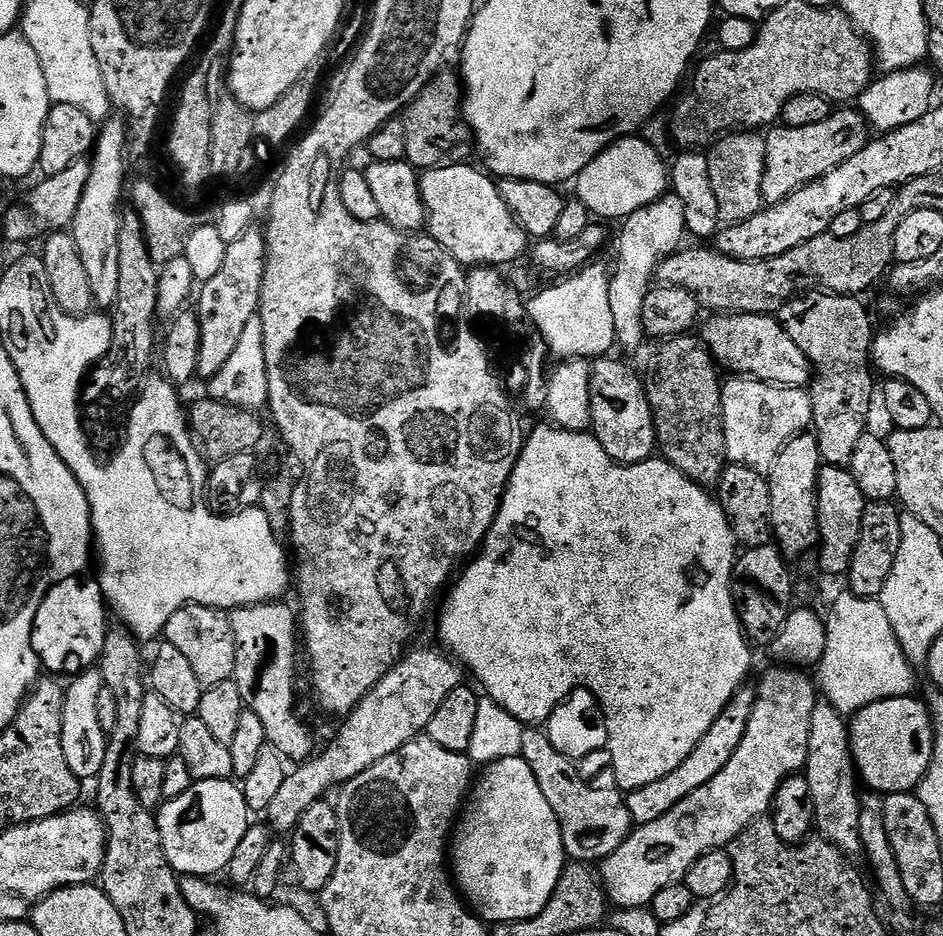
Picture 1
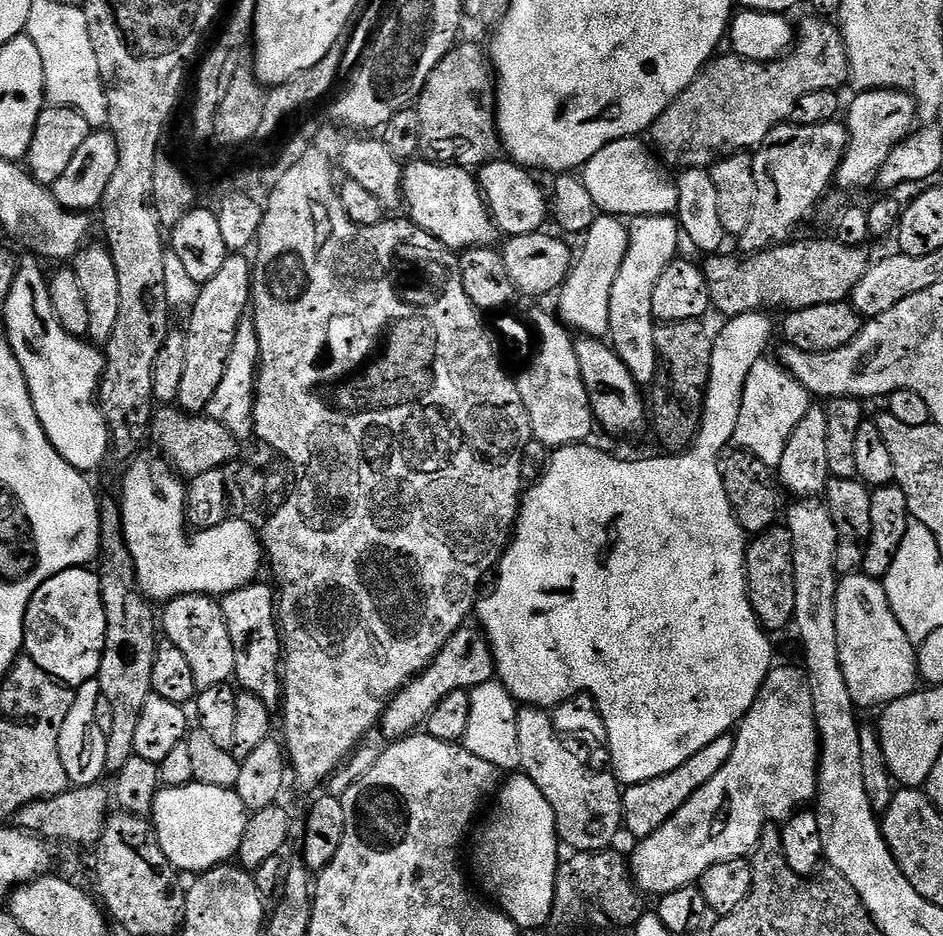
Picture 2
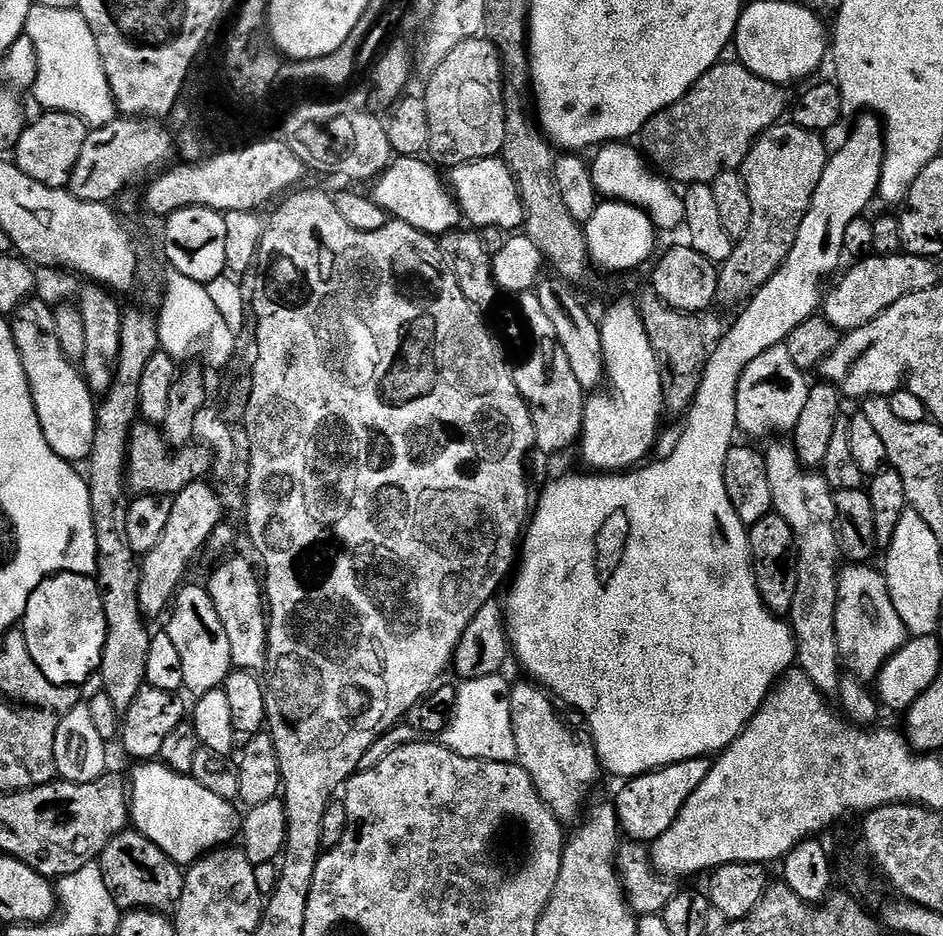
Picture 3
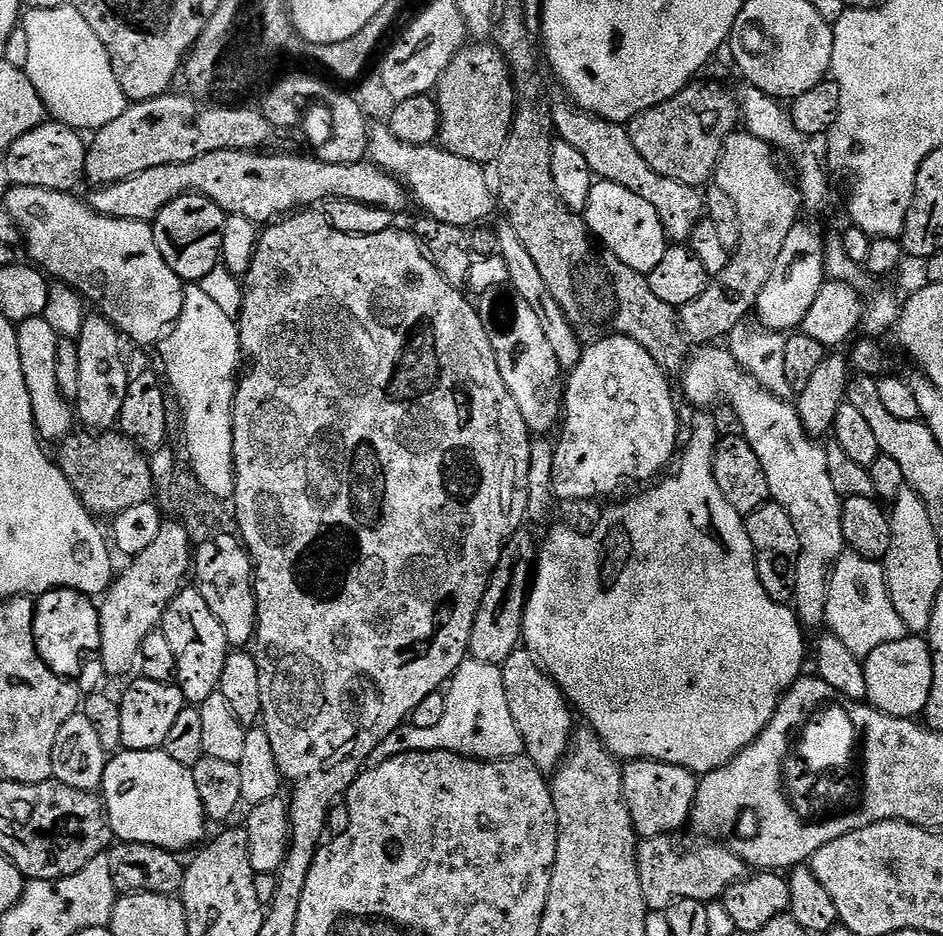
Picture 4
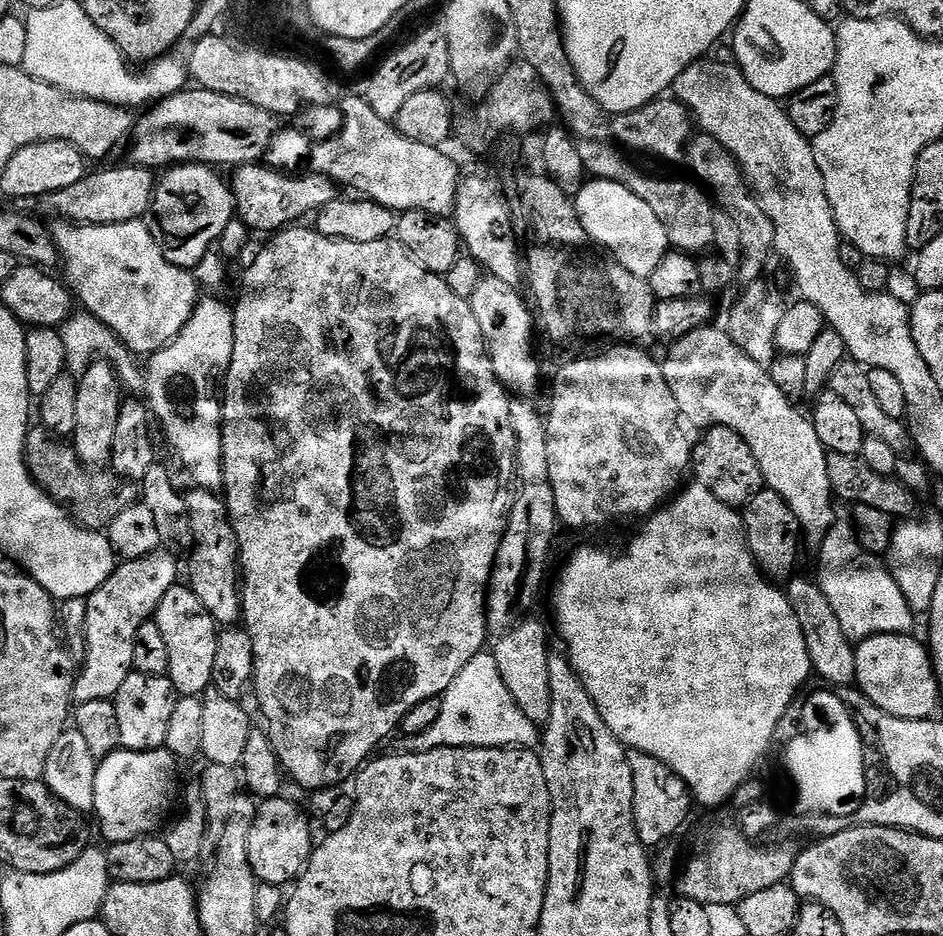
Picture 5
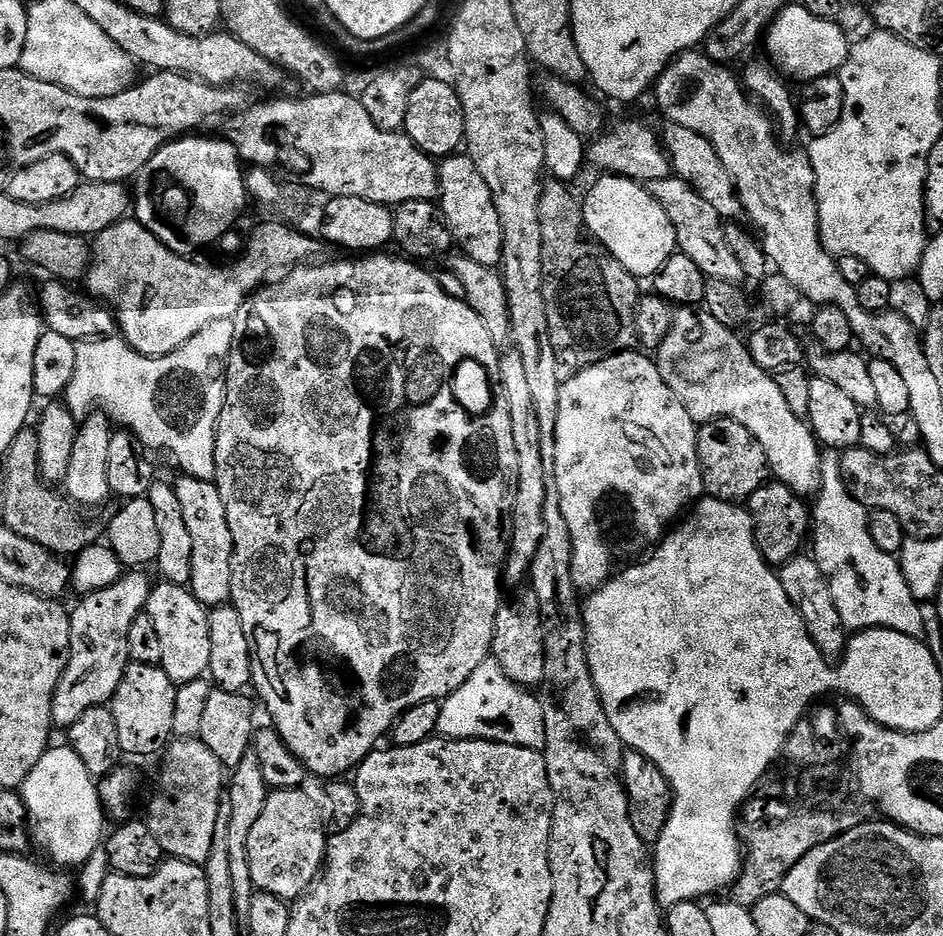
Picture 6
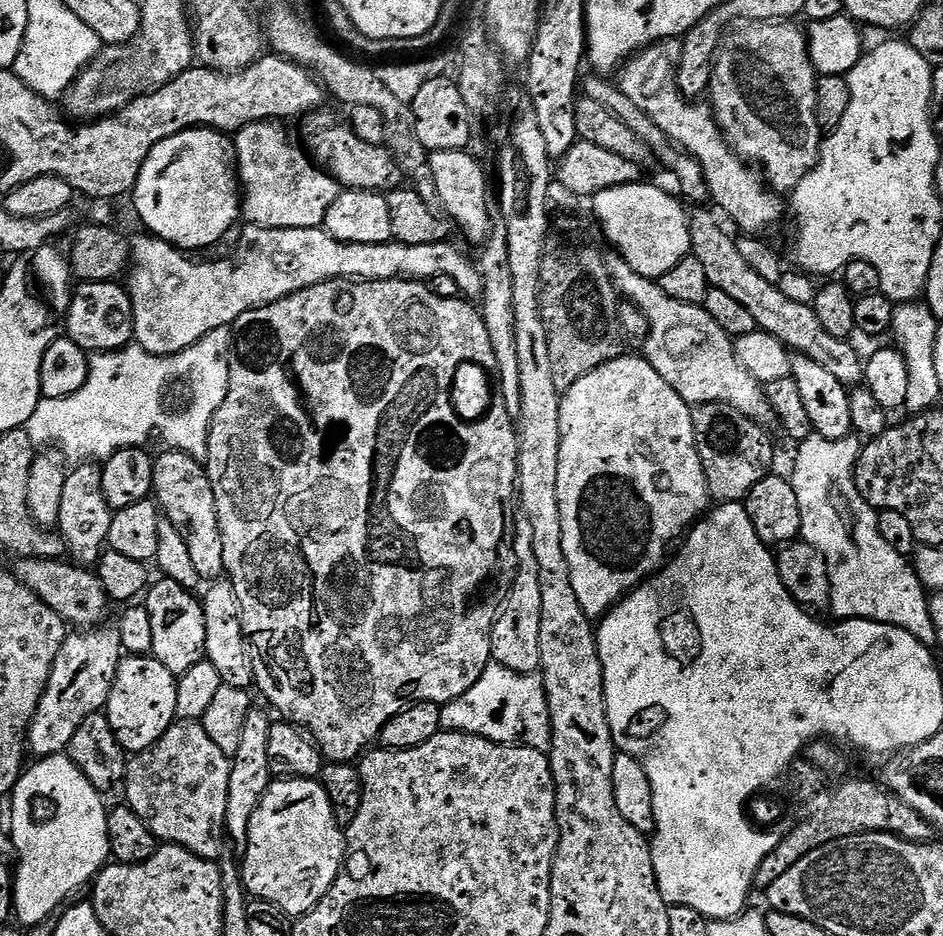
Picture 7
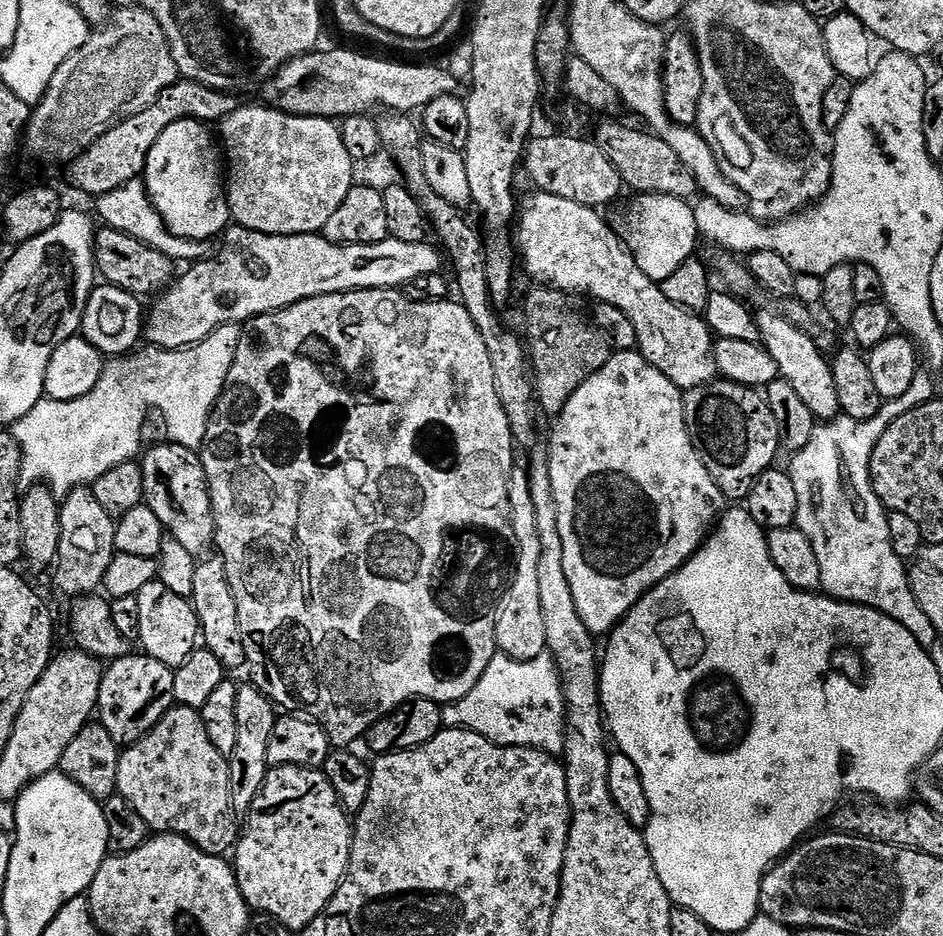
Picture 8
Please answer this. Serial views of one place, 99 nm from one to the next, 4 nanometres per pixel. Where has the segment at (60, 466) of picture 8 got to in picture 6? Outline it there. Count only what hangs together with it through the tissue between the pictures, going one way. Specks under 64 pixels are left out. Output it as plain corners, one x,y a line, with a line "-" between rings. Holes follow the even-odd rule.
234,319
210,322
206,330
198,330
190,342
165,356
143,356
119,335
79,341
74,350
74,378
70,378
70,386
62,397
63,403
67,404
77,422
85,420
91,412
105,412
113,425
137,436
145,449
161,448
164,452
172,452
183,475
215,481
216,427
224,405
224,381
233,342

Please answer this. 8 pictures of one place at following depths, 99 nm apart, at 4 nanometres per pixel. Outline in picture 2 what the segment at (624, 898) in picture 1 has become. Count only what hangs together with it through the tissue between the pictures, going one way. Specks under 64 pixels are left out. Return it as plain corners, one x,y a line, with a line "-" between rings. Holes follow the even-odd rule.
774,666
762,682
754,706
750,706
738,725
726,766
722,766
722,770
718,770
718,774
714,774
714,778
710,778
710,782
706,782
706,786
690,797
669,820
662,822
654,834
639,841
632,856
630,852
632,881
641,893
659,898
679,888
693,887
710,866
747,857
759,845
760,837
773,823
772,819
783,822
793,812
815,801
819,769
820,735
816,729
814,698
810,698
808,675
800,666

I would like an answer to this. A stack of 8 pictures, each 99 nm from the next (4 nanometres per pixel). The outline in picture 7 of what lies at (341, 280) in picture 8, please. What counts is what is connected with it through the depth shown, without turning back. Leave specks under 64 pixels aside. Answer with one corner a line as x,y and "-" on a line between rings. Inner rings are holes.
248,224
245,232
239,233
238,239
234,245
236,253
228,256
225,260
212,260
209,264
191,264
187,260
189,258
179,248
167,244
167,242
156,239
151,234
143,234
144,236
131,237
130,240
130,267
126,273
126,287
128,297
132,300
132,313
134,314
134,337
135,343
139,347
145,348
150,354
155,356
172,356
176,352
186,350
192,344
197,344
204,336
210,335
214,330
226,328
235,324
236,319
242,314
246,314
250,310
260,308
263,304
273,304
282,298
286,298
295,292
306,290
315,284
321,284
324,280
398,280
401,278
411,278
421,282
431,282
438,275
449,275
450,278
457,283
460,296
467,298
469,301
479,301
484,290
482,288
482,274
479,267
475,263
472,264
464,257
464,252
460,248
455,248
452,242
443,240
442,242
430,242
430,246
406,246
405,244
397,244
389,242
386,244
347,244
346,242
338,242
329,232
324,231
323,227
319,228
263,228
257,224

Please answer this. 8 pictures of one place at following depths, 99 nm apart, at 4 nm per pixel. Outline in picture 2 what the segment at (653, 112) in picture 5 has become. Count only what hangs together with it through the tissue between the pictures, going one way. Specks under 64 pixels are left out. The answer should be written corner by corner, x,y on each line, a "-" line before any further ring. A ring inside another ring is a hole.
816,14
809,17
809,20
798,24
792,47
779,60
743,60
735,54
720,54
709,60
708,65
694,78
694,82
690,82
690,86
686,86
686,90
682,90
682,94
678,94
678,98
674,98
674,102
670,102
670,106
666,106
662,115
653,122
650,144
655,155
672,170
711,169
712,165
728,156
759,148
770,130
791,117
794,106
798,106
798,98
803,98
814,90
840,90
843,84
847,85
848,55
839,27
833,21
833,25
828,21
831,19

